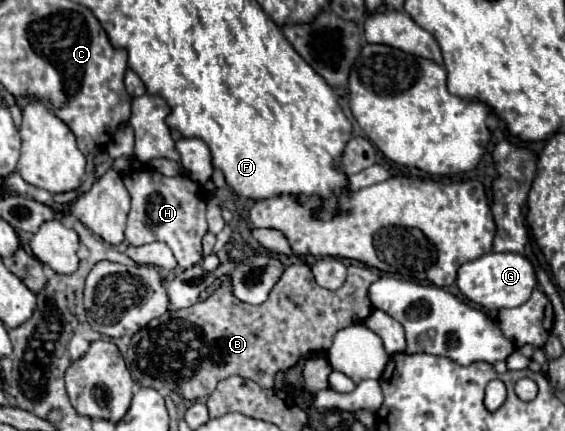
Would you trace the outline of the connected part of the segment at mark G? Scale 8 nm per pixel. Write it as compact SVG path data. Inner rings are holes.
M487 253L475 261L463 263L457 269L457 279L455 279L457 289L461 295L475 305L481 305L487 311L499 311L505 307L519 307L525 303L531 295L531 291L537 285L535 271L531 263L517 253Z

